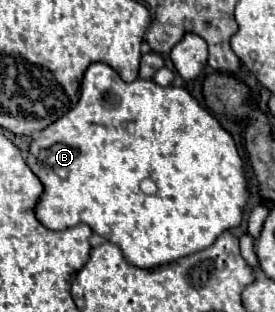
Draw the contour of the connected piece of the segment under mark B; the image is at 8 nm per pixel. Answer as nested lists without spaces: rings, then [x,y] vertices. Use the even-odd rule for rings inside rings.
[[[107,63],[89,65],[87,73],[85,73],[85,79],[83,79],[83,85],[81,85],[79,103],[67,115],[63,115],[61,119],[57,119],[55,123],[51,123],[47,129],[43,129],[39,133],[39,137],[29,147],[27,165],[33,169],[33,173],[45,185],[45,193],[43,193],[35,213],[37,213],[37,219],[47,229],[61,231],[61,229],[69,229],[69,227],[75,227],[79,223],[85,223],[95,233],[99,233],[103,239],[115,243],[123,251],[123,257],[131,265],[141,267],[141,269],[151,269],[151,267],[157,267],[157,265],[173,263],[181,257],[187,257],[187,255],[193,255],[201,249],[207,249],[209,245],[215,243],[215,239],[223,231],[229,231],[229,229],[241,225],[243,211],[245,211],[247,201],[249,201],[249,187],[247,187],[247,179],[245,179],[243,159],[237,151],[237,145],[235,145],[233,137],[219,125],[219,121],[207,109],[203,109],[199,105],[199,101],[195,97],[191,97],[183,87],[173,87],[173,85],[161,87],[153,79],[147,79],[147,81],[145,79],[135,79],[135,81],[127,83]]]

